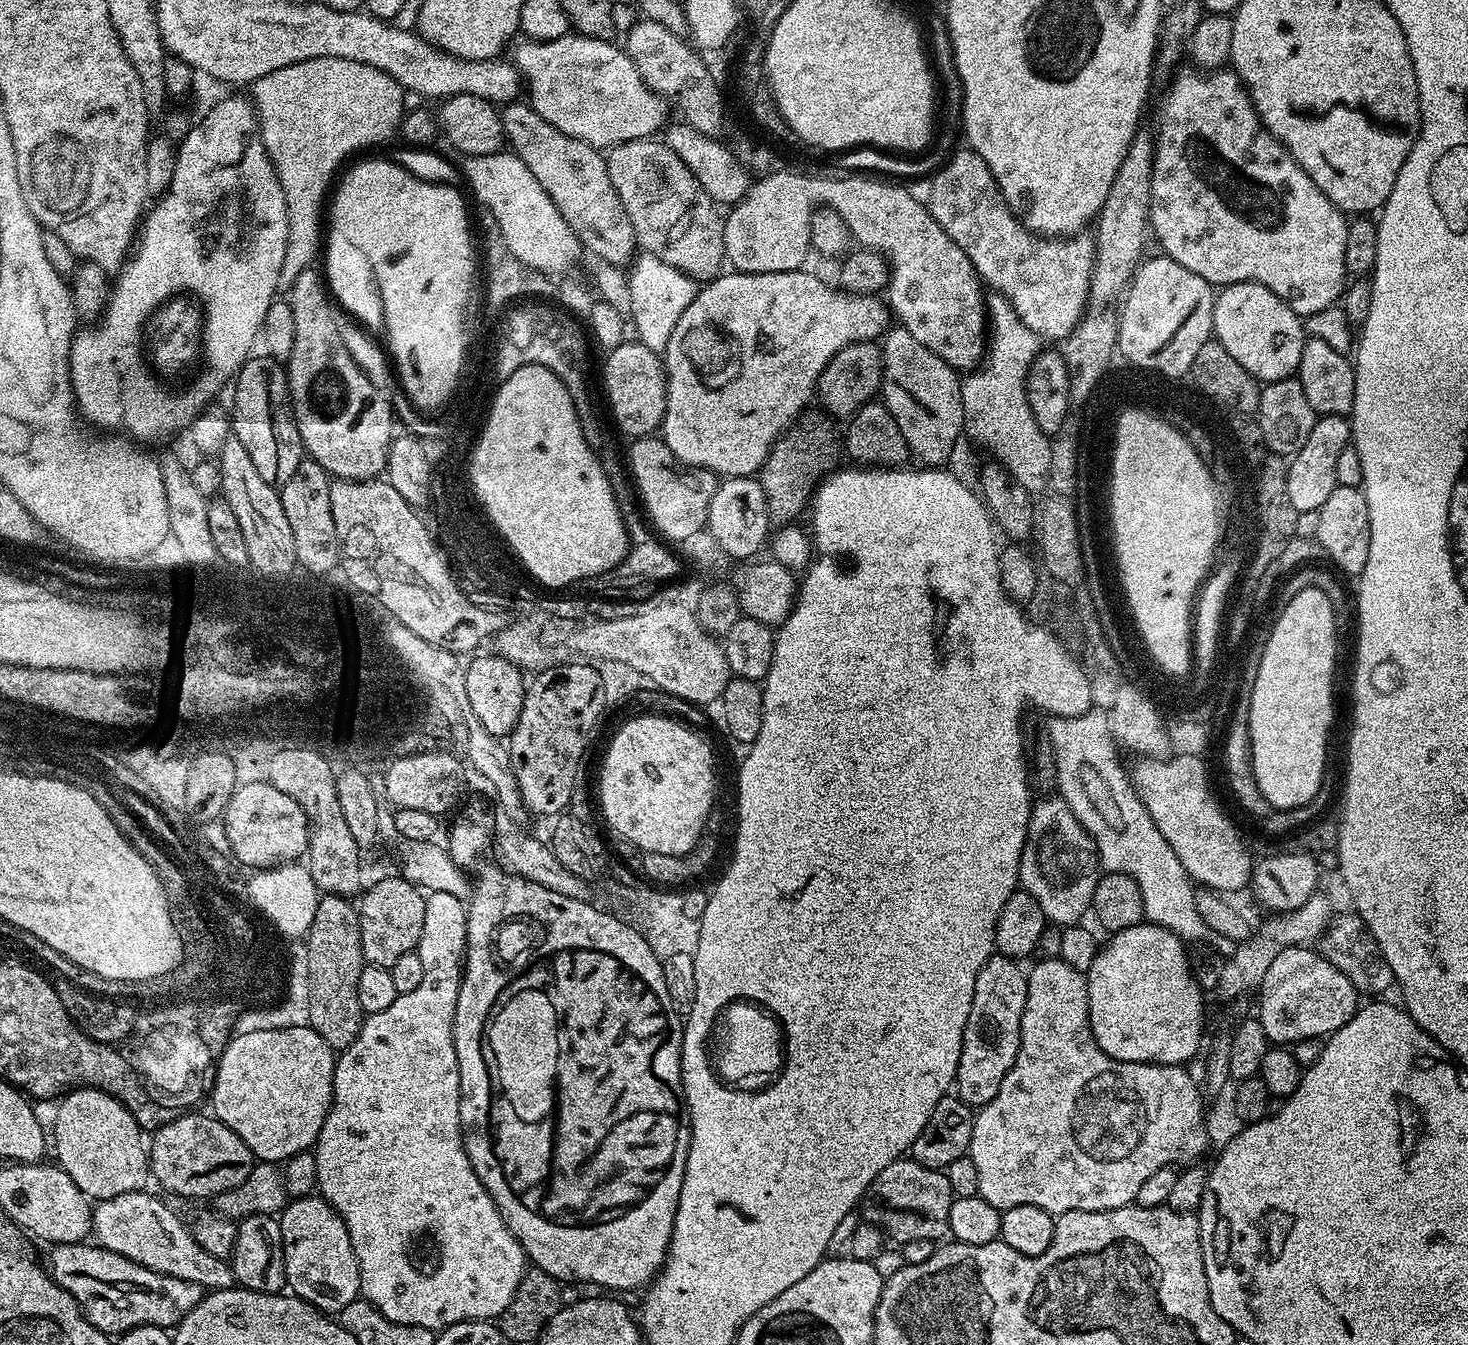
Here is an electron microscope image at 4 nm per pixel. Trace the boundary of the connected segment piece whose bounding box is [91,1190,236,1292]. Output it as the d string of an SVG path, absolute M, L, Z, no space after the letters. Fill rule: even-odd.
M148 1190L118 1194L118 1198L99 1201L92 1210L91 1235L99 1247L122 1254L122 1258L130 1258L130 1262L138 1262L138 1266L146 1266L146 1270L194 1282L205 1290L221 1292L236 1284L231 1263L214 1258L214 1254L206 1254L206 1250L194 1242L185 1221L183 1224Z

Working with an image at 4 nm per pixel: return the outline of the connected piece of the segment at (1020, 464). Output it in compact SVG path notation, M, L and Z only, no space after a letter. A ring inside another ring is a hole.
M989 295L986 307L990 325L986 355L982 366L969 371L960 382L966 428L969 433L972 431L973 438L982 447L989 448L996 455L993 457L1024 489L1040 494L1048 488L1052 446L1038 422L1034 422L1026 381L1028 371L1042 351L1042 340L1034 334L1034 330L1030 330L1030 326L1026 326L1026 322L1022 322L1005 296Z

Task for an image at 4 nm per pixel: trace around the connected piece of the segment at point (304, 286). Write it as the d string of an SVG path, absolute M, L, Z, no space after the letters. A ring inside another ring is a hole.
M315 267L302 270L302 274L298 274L298 278L290 285L290 303L294 310L294 350L286 362L286 371L292 413L305 453L316 460L318 466L325 468L329 477L338 480L375 480L383 473L388 461L390 442L394 435L394 408L392 412L384 397L385 393L373 386L366 374L362 374L354 358L350 358L346 346L342 346L342 334L338 334L336 325L337 313L332 312L334 304L325 277L316 271Z

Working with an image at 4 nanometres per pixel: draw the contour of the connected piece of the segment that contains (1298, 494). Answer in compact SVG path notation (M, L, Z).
M1320 416L1314 422L1314 430L1306 438L1302 450L1287 461L1290 476L1286 478L1287 493L1294 509L1301 512L1319 512L1322 502L1334 494L1338 486L1334 478L1338 458L1352 439L1352 426L1348 416Z

